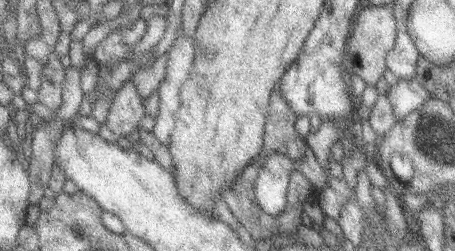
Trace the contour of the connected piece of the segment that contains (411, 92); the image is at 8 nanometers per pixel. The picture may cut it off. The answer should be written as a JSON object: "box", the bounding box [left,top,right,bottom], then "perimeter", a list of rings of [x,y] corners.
{"box":[385,78,429,120],"perimeter":[[[414,78],[410,80],[398,79],[395,84],[387,85],[385,95],[390,101],[397,120],[420,108],[429,97],[427,90],[420,86]]]}

